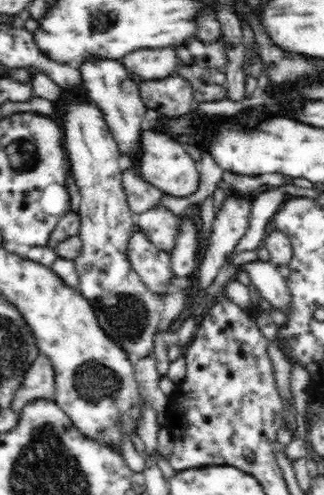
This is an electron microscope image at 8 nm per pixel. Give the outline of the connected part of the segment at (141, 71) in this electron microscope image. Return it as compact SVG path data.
M140 48L120 59L128 70L143 80L159 80L177 75L183 61L173 49Z

